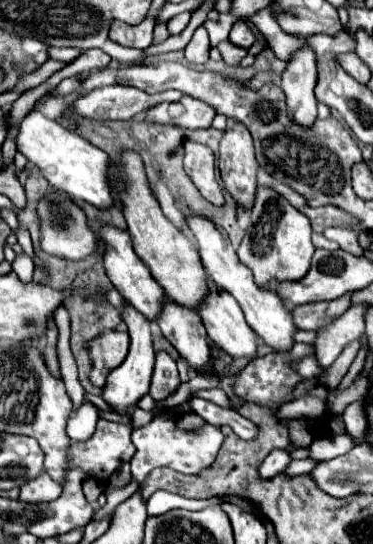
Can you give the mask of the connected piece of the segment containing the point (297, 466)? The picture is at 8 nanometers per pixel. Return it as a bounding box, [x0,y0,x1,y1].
[283,459,317,477]

